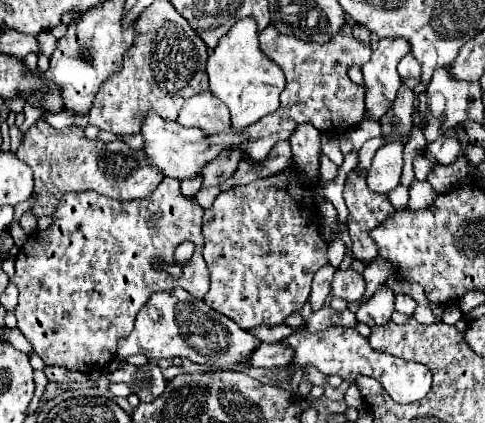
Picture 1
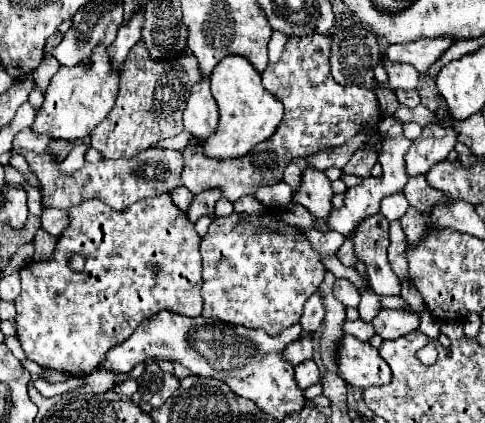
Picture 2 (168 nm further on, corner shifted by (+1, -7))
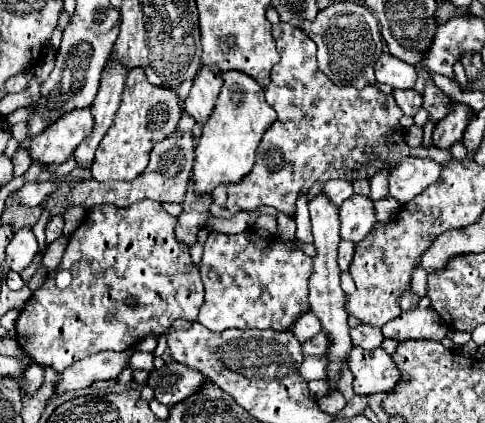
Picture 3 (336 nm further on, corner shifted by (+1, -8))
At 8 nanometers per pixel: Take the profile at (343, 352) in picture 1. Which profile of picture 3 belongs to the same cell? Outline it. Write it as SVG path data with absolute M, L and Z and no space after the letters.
M352 348L348 364L354 374L354 392L360 396L390 392L400 380L400 370L384 348Z

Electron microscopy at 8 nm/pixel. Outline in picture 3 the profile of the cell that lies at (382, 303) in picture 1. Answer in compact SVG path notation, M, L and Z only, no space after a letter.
M418 308L410 312L402 312L398 318L390 320L382 332L386 338L394 338L398 342L406 340L436 340L440 342L448 334L448 324L436 316L432 308Z

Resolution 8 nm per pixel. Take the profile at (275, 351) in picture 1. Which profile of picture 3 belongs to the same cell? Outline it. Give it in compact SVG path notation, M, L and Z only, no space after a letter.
M320 332L316 338L304 342L302 350L304 350L304 356L322 356L324 352L328 352L328 336Z

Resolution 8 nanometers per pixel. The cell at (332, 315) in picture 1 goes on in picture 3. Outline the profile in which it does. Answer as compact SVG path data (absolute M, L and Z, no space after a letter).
M360 324L358 328L352 328L350 336L354 340L354 346L360 346L364 350L380 348L380 344L384 340L384 334L382 334L380 328L376 328L376 326L364 326L364 324Z

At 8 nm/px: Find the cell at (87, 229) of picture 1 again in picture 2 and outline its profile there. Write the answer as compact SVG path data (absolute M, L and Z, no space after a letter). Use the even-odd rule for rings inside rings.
M170 193L136 201L124 211L112 211L112 207L100 203L100 199L88 199L88 203L68 209L68 221L68 227L56 241L52 257L46 261L30 261L20 269L22 293L16 299L16 337L30 361L44 369L86 377L98 369L110 347L124 343L142 321L158 311L170 309L190 317L202 315L200 237L194 223L188 223L188 215L174 205ZM74 253L86 259L84 271L70 267Z

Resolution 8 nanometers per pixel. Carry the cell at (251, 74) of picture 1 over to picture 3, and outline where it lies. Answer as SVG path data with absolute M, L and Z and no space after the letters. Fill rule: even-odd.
M224 72L224 90L218 94L216 106L202 126L202 136L196 146L196 162L192 182L196 194L210 194L220 184L240 182L254 166L256 148L262 134L276 120L276 112L264 100L264 88L244 72ZM238 88L238 90L236 90Z

